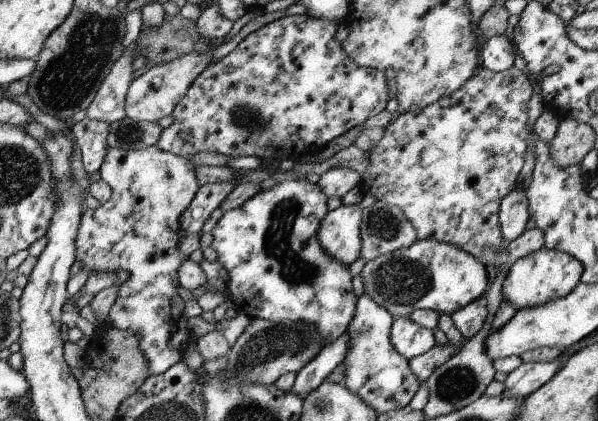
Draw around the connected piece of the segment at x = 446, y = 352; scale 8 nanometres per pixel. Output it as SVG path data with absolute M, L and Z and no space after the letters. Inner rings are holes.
M462 337L462 343L460 347L452 347L450 343L444 343L444 345L434 345L428 351L421 353L416 357L412 357L408 361L409 367L414 374L414 377L419 382L426 381L426 378L445 361L448 361L452 355L454 355L461 347L468 341L468 337Z

